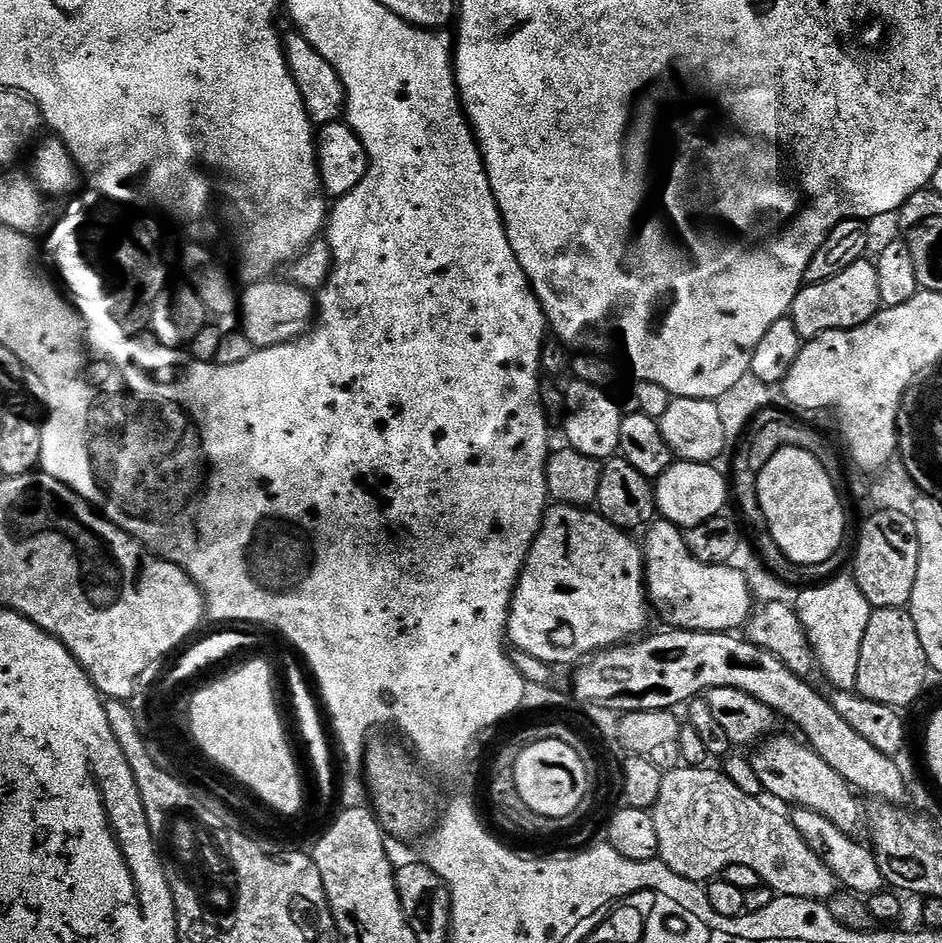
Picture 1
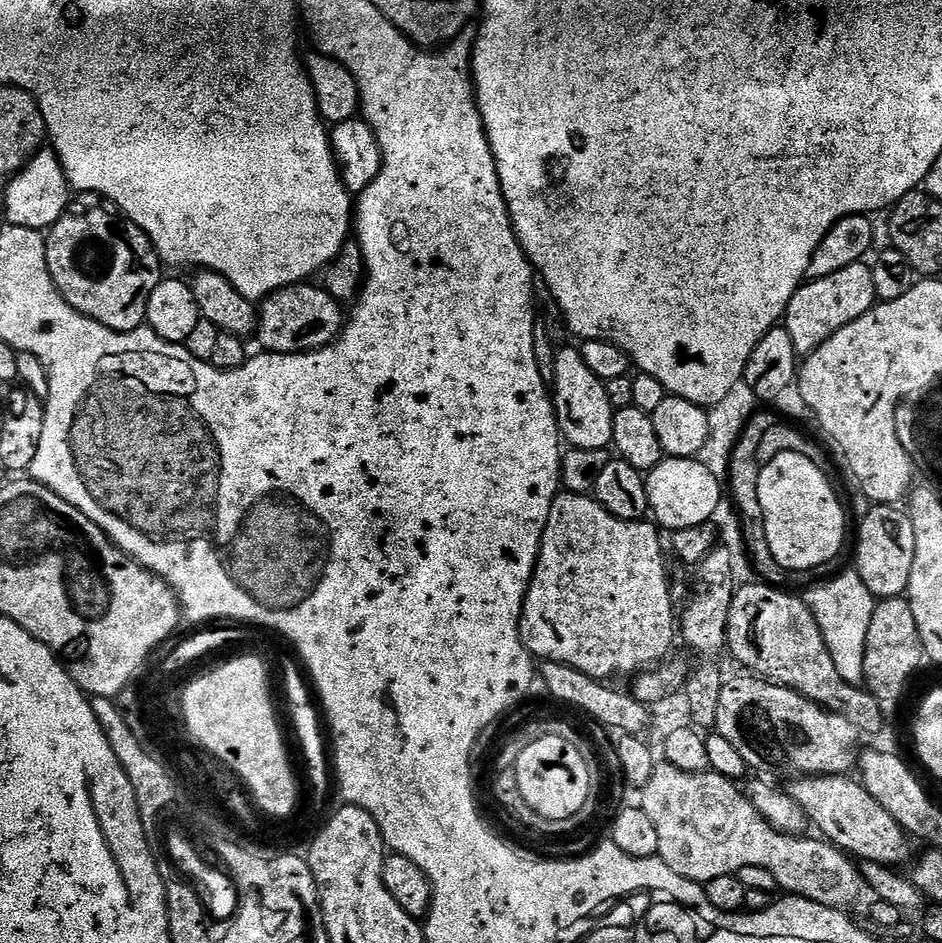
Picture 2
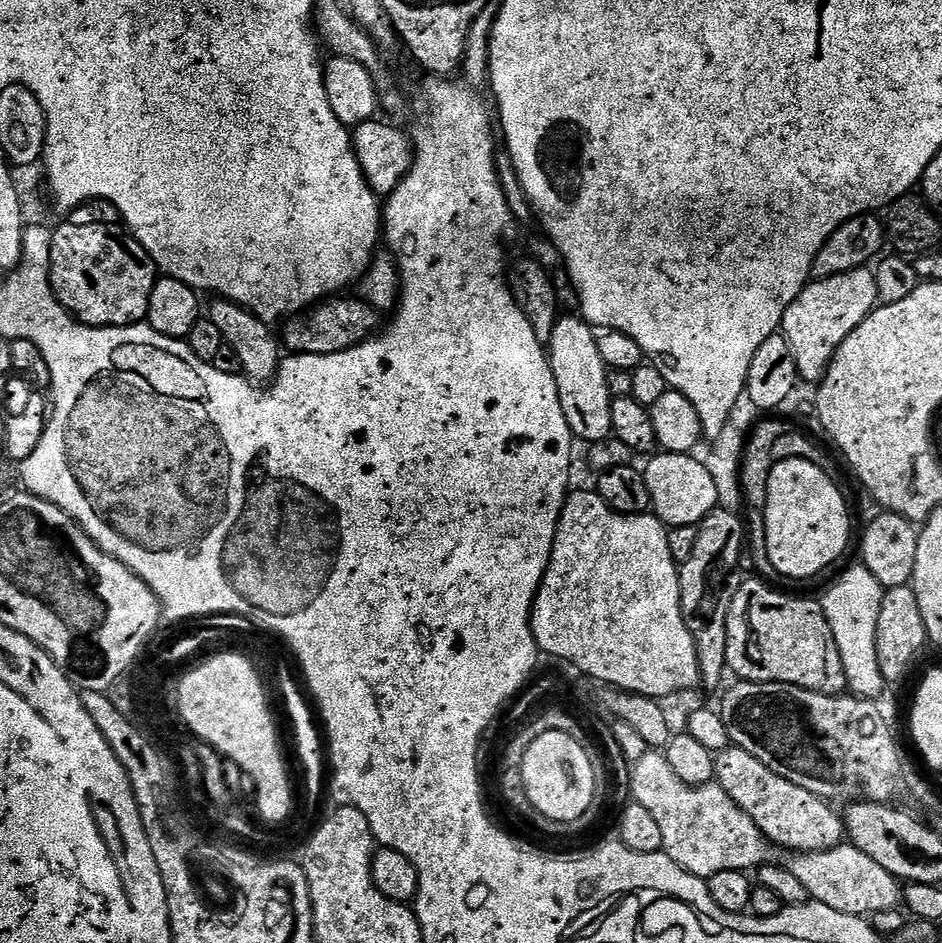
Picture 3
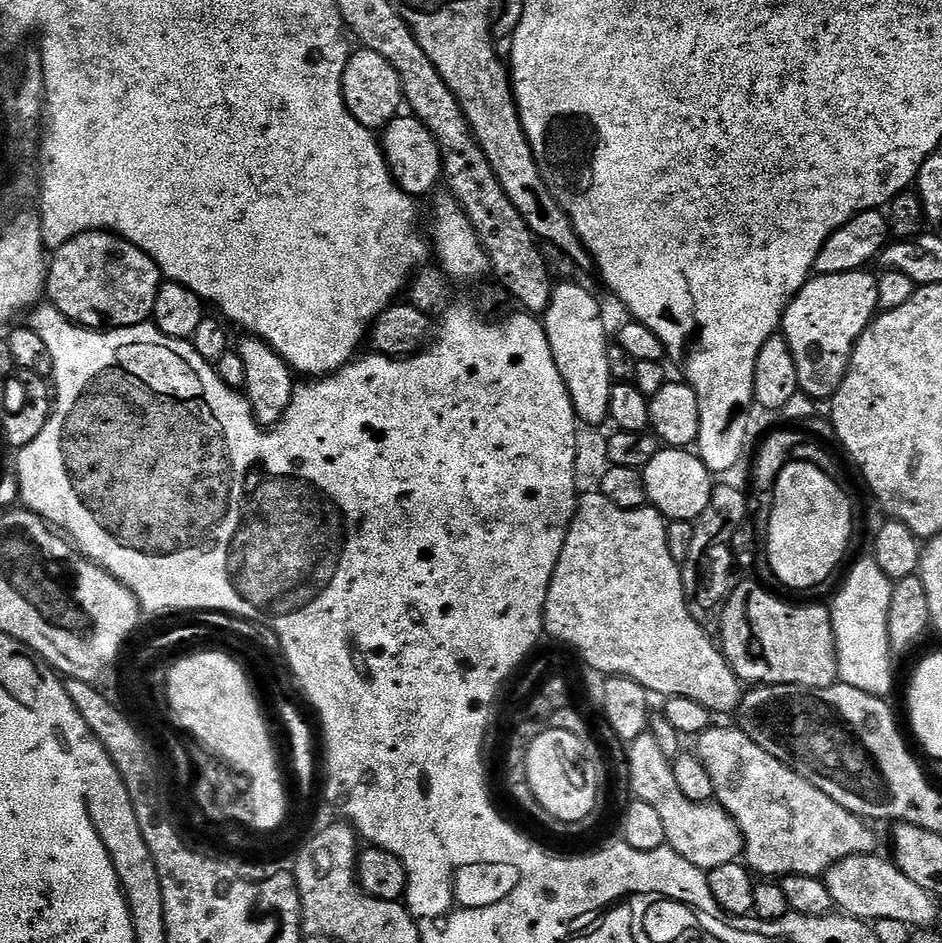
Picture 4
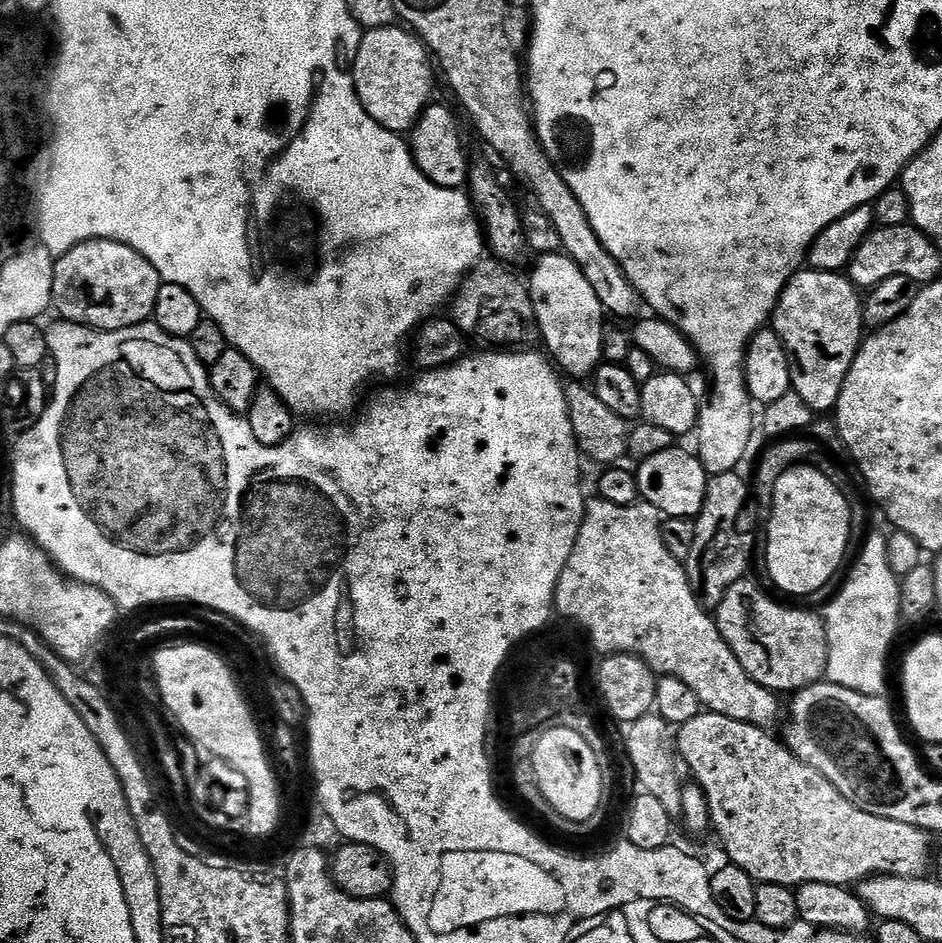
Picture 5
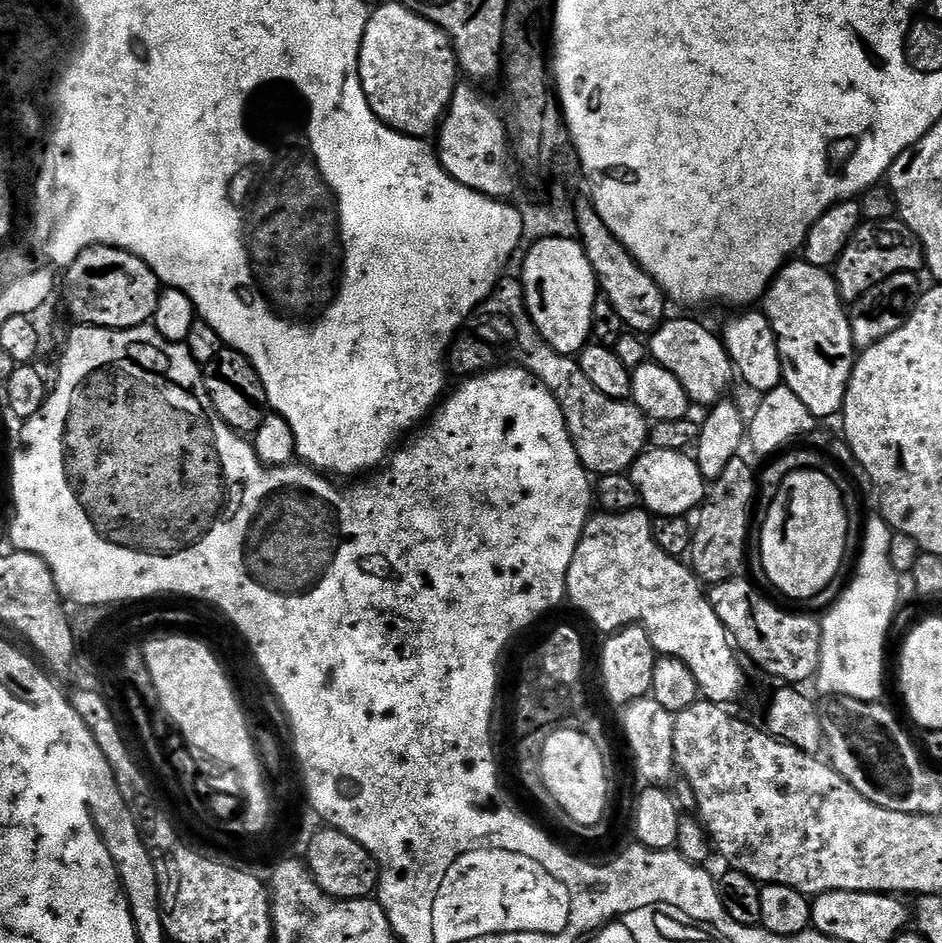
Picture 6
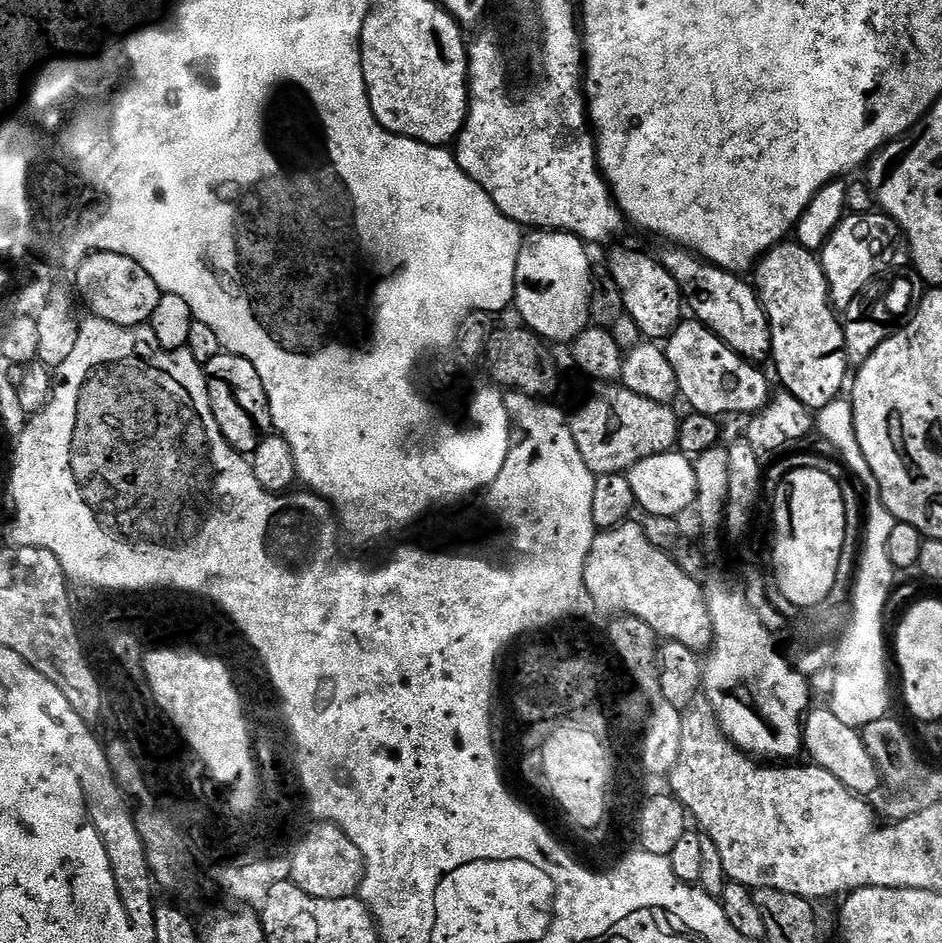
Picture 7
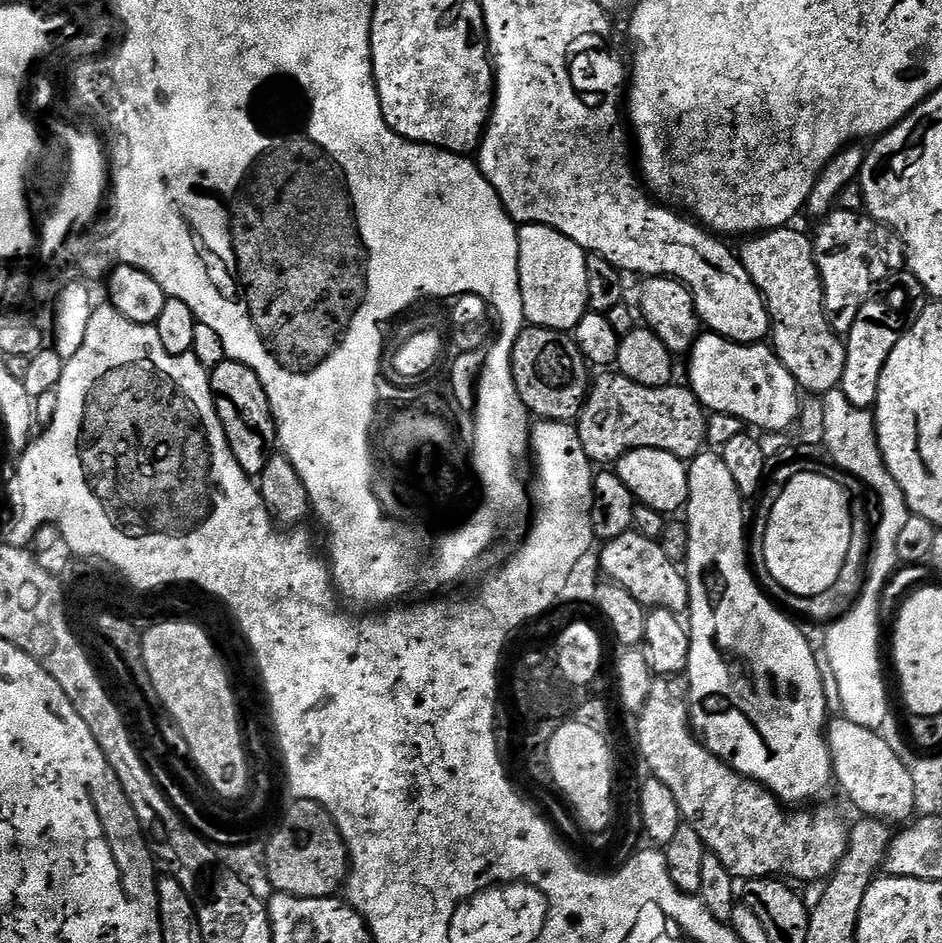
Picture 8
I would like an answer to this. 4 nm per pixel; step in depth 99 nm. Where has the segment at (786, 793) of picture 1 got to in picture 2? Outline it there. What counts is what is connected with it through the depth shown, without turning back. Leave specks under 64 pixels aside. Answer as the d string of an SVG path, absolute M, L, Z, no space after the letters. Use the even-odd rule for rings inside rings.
M802 776L789 783L786 791L802 806L813 825L820 827L819 835L836 845L857 861L900 866L908 860L913 841L904 827L874 802L874 798L859 779L846 776Z

